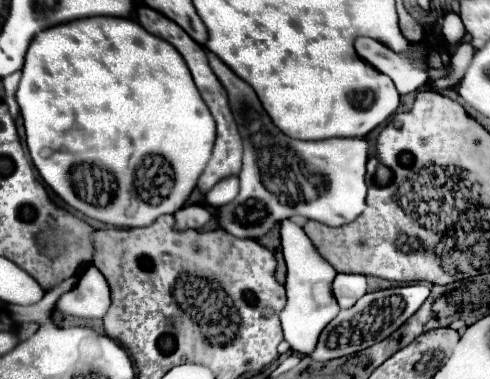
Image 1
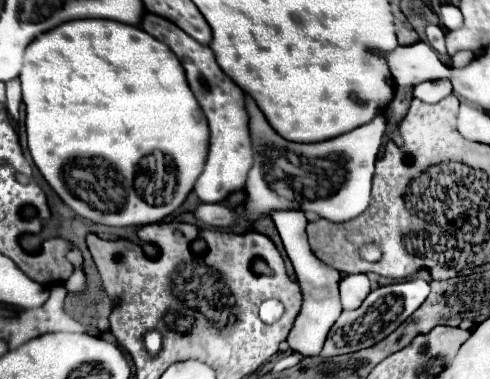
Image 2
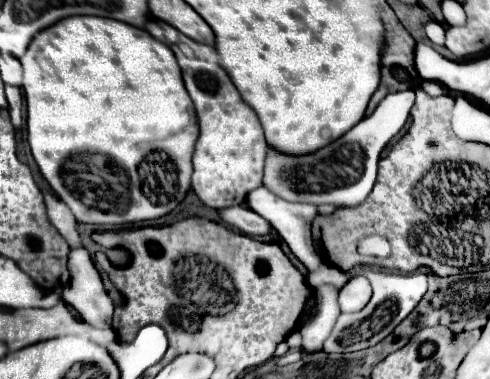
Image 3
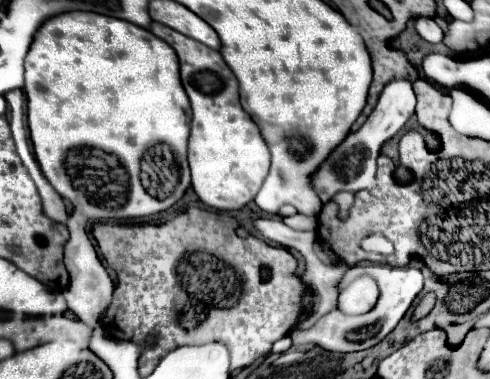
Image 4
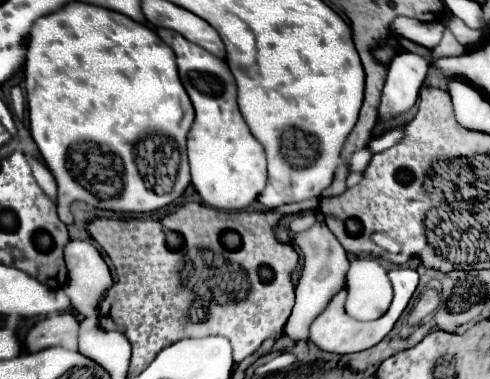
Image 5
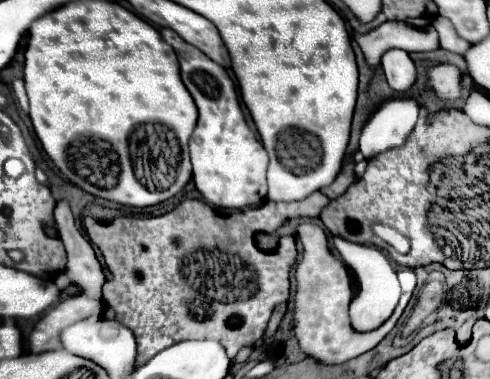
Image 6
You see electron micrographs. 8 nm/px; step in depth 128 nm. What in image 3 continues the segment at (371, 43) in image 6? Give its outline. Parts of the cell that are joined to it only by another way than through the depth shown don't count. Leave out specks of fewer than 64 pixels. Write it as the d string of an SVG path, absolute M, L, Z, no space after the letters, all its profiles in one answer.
M430 20L430 22L426 24L426 36L430 38L432 44L444 46L444 28L442 28L436 20Z

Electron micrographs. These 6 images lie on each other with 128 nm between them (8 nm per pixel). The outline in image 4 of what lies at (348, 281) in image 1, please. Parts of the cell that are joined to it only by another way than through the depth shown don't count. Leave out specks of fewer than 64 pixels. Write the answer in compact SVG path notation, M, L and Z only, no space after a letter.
M370 276L356 278L338 296L338 310L344 314L364 314L376 304L378 288Z

